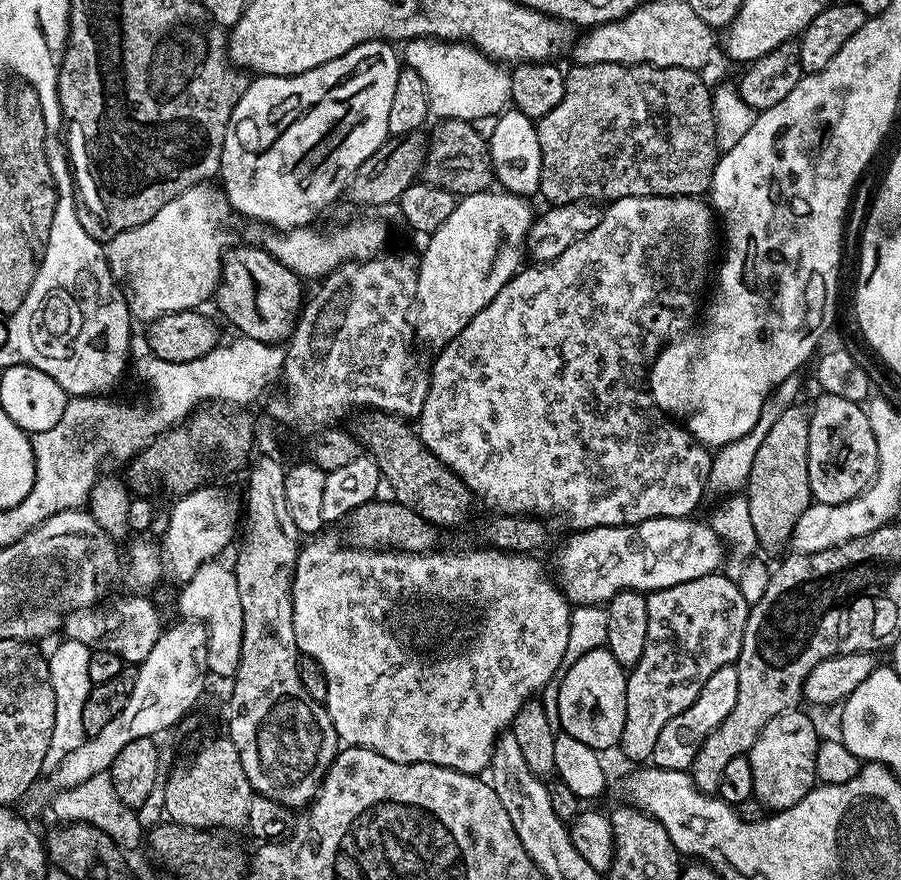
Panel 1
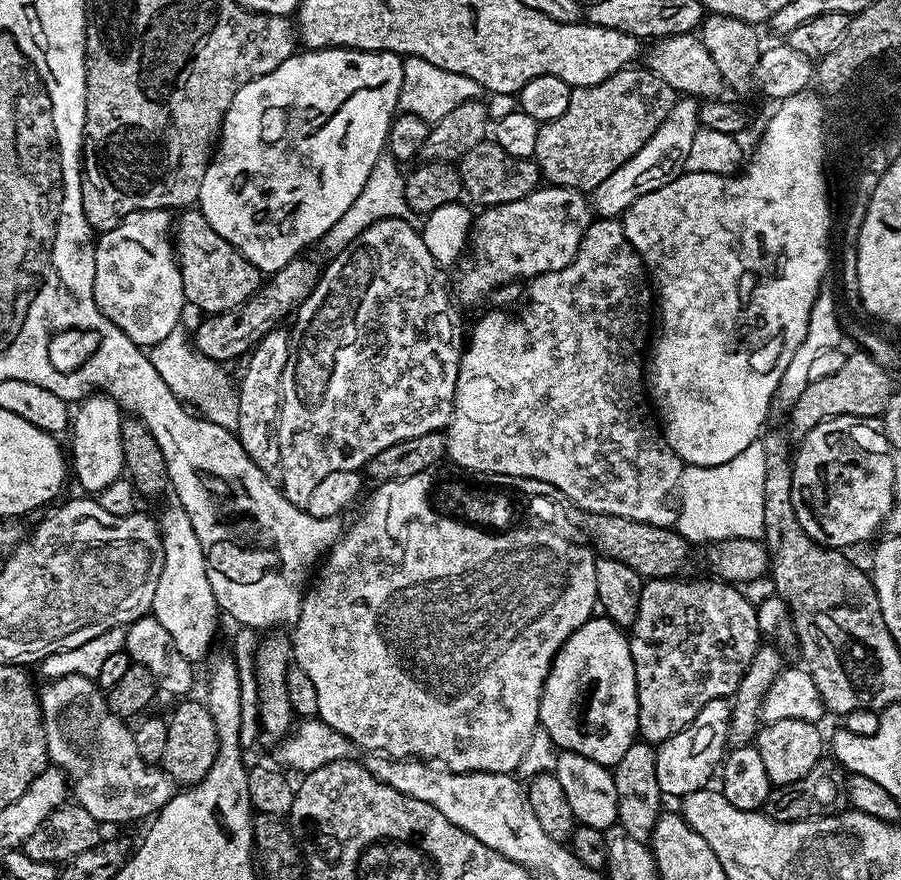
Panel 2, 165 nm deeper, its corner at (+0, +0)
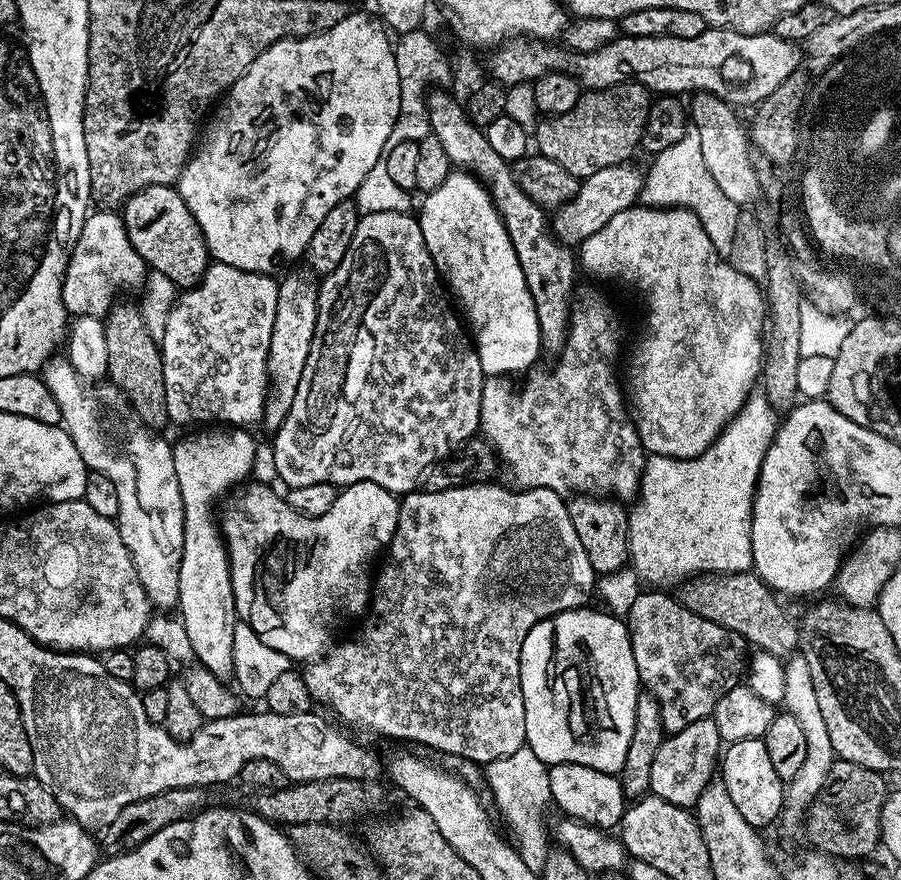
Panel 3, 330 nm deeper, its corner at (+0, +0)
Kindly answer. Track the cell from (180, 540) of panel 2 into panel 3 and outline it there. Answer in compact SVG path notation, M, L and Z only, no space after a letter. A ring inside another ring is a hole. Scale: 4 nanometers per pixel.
M53 355L42 369L42 379L58 404L62 426L78 446L82 462L91 471L106 474L118 489L115 521L134 562L138 582L142 582L157 609L175 609L180 603L178 570L182 562L184 507L178 474L174 474L172 444L140 421L118 386L82 380L67 355Z

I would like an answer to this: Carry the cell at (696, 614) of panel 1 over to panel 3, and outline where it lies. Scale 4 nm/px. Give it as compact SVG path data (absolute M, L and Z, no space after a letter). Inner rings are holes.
M641 591L626 614L626 623L643 691L658 702L662 726L671 734L711 717L718 698L741 683L750 648L736 632L686 610L675 595L664 592Z

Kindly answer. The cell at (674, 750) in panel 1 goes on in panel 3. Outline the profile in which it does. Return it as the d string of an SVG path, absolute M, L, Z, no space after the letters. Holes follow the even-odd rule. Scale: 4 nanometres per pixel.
M710 718L694 722L681 732L665 735L662 746L658 746L658 754L654 754L654 766L650 766L651 795L680 808L691 809L698 802L702 790L713 783L721 756L718 726Z

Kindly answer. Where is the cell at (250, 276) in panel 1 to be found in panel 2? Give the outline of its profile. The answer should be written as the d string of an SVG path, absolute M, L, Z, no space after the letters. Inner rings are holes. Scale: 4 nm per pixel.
M184 210L179 213L174 224L174 251L182 274L185 301L191 307L193 304L194 307L201 308L204 314L234 311L261 288L262 273L233 244L226 242L226 238L222 238L218 230L214 230L210 222L206 222L199 210Z

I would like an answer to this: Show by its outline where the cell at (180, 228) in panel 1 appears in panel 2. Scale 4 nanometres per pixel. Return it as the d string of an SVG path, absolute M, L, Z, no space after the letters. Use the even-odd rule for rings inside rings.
M142 210L126 217L118 226L101 231L95 241L94 258L94 302L130 342L148 350L153 344L162 341L168 333L182 324L180 315L186 309L182 274L176 263L174 251L174 216L171 211Z

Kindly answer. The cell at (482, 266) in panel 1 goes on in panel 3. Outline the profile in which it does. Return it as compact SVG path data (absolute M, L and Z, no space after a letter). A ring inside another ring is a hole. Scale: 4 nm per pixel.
M615 164L598 170L597 174L587 176L581 181L574 198L557 209L550 222L553 232L564 244L578 246L595 231L606 226L615 214L633 207L639 201L644 176L633 166L632 164Z

